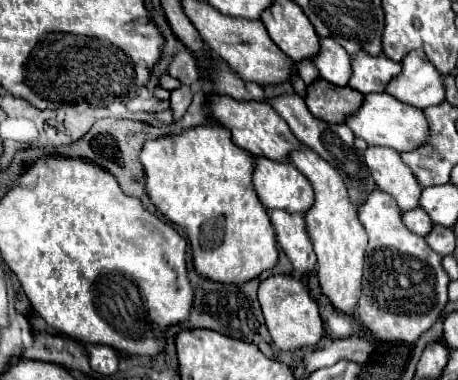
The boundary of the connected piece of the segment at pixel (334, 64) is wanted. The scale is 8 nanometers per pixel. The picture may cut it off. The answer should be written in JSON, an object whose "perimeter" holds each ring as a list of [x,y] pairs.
{"perimeter":[[[322,40],[322,52],[318,54],[318,60],[312,60],[312,62],[316,64],[324,80],[328,80],[334,86],[348,86],[348,80],[352,76],[350,60],[352,58],[338,42]]]}

